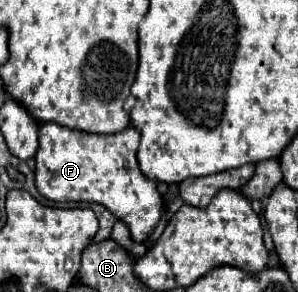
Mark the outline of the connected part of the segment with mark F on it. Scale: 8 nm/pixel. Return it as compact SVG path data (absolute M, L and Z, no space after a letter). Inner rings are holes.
M55 123L39 125L39 149L35 155L35 185L51 201L99 203L129 227L131 239L145 243L163 215L163 199L157 183L151 183L135 163L139 131L127 127L115 135L87 135L67 131Z

